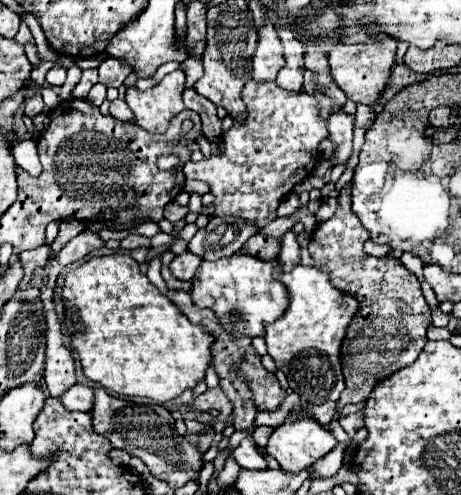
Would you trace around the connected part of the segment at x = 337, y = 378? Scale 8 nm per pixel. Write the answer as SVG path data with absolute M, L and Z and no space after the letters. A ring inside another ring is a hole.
M281 263L275 267L275 279L279 279L287 291L289 291L289 307L283 317L279 317L275 323L265 327L265 341L267 341L267 351L273 357L275 365L287 375L289 387L301 395L303 403L319 405L323 401L337 401L341 391L345 389L343 383L343 373L341 373L341 361L339 361L339 345L345 337L347 325L353 319L353 315L359 309L359 303L355 297L335 289L329 281L329 273L317 269L315 265L293 265L291 271L285 271Z

